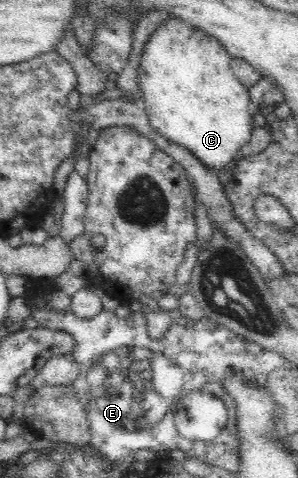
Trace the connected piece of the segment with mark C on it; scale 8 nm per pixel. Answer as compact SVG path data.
M167 18L160 23L160 26L147 38L147 43L144 45L140 64L138 65L138 84L140 86L140 94L143 99L142 106L147 114L147 120L149 120L150 129L157 135L167 139L170 143L175 143L184 149L193 153L195 159L203 165L204 167L209 167L212 171L216 171L219 174L224 168L231 167L233 165L233 170L236 169L237 162L234 158L240 154L247 153L247 147L251 137L254 134L254 128L252 122L252 116L249 112L250 97L248 94L248 88L243 85L236 78L236 75L231 69L231 56L223 49L223 46L219 44L219 40L215 40L213 36L205 34L205 32L197 29L191 28L191 26L181 22L181 20L173 20L173 18Z

